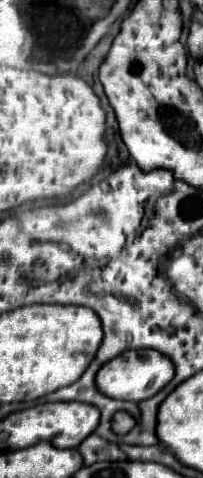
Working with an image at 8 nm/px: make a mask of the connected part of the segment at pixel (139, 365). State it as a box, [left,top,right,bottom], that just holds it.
[95,349,175,403]

